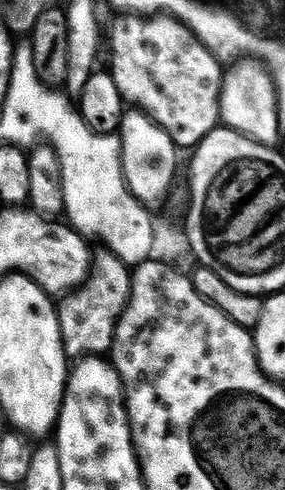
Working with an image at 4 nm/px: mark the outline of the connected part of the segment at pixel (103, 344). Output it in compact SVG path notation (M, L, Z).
M108 249L98 250L93 252L90 276L86 282L81 287L74 288L57 304L62 348L66 350L66 358L70 361L102 357L113 348L116 325L132 293L131 268Z

